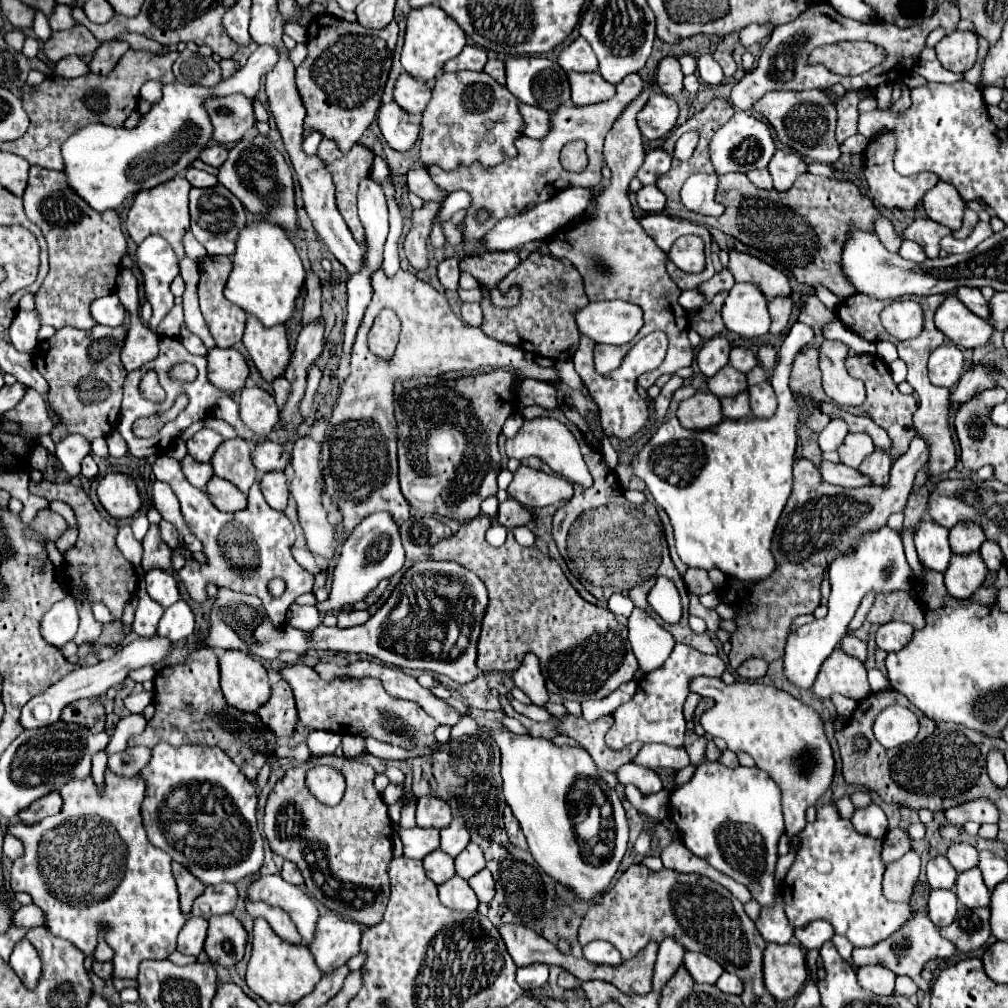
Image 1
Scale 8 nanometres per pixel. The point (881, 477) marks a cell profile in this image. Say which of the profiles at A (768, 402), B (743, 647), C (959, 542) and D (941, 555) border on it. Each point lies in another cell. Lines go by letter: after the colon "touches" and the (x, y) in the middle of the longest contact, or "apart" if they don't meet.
A: apart
B: touches (889, 476)
C: apart
D: apart

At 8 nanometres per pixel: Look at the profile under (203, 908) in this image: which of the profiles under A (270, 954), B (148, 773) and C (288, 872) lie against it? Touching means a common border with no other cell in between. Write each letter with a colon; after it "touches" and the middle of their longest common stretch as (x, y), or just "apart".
A: apart
B: touches (220, 883)
C: apart

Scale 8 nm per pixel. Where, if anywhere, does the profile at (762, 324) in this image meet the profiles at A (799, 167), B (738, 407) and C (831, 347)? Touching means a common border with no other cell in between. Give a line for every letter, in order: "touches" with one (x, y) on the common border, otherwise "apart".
A: apart
B: apart
C: apart

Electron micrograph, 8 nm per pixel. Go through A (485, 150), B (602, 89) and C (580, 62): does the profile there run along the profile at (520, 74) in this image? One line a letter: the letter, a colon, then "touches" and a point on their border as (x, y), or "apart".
A: touches (512, 93)
B: touches (569, 87)
C: touches (561, 67)

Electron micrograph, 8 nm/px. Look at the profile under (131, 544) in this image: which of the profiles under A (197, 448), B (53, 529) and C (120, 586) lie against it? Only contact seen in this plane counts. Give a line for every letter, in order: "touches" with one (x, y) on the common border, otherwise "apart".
A: apart
B: apart
C: touches (121, 552)

